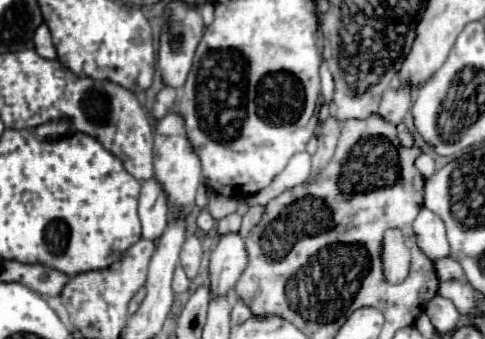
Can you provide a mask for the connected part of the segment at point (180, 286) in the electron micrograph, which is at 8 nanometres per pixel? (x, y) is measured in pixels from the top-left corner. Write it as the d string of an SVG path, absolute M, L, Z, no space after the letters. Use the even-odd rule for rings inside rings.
M177 267L175 269L175 277L173 277L173 291L175 293L183 293L183 291L187 291L189 289L189 279L187 279L187 275L183 273L183 269L181 267Z

